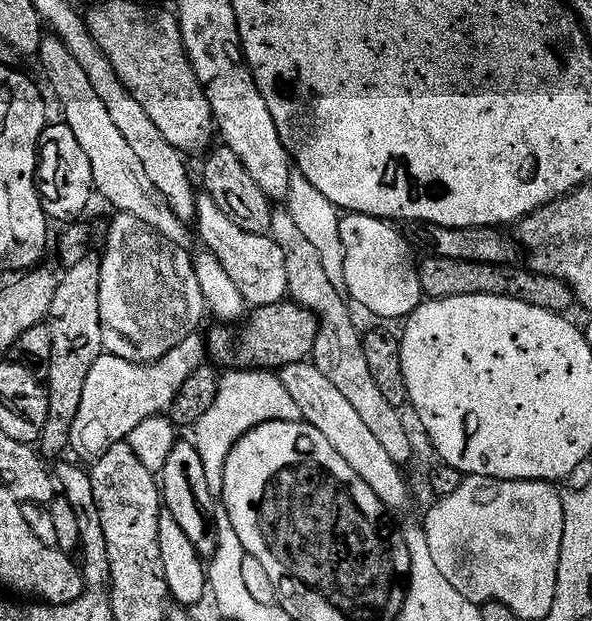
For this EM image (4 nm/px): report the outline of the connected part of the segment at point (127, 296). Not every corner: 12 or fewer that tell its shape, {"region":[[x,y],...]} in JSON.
{"region":[[135,215],[105,237],[105,352],[149,365],[202,328],[192,256]]}

